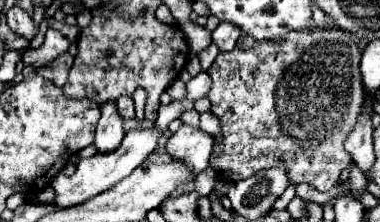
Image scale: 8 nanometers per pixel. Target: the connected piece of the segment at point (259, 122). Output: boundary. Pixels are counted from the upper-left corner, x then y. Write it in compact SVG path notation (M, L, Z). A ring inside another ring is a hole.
M313 30L307 34L299 34L299 38L295 38L295 42L279 42L279 44L275 44L275 42L251 42L251 38L241 36L231 54L219 52L215 62L209 68L209 76L211 76L213 84L211 84L211 90L207 94L207 98L211 100L211 114L215 114L221 122L221 142L217 148L217 140L215 140L215 148L213 148L211 160L209 160L209 164L213 166L217 176L227 178L229 182L239 182L239 180L245 180L245 178L257 174L259 170L267 170L267 168L275 166L277 162L285 162L285 170L287 170L291 186L305 182L319 192L331 190L339 182L341 172L353 162L353 158L343 148L343 142L349 136L349 132L353 130L357 116L361 114L361 106L363 106L363 84L359 82L359 58L361 58L361 52L357 50L357 42L343 30Z

